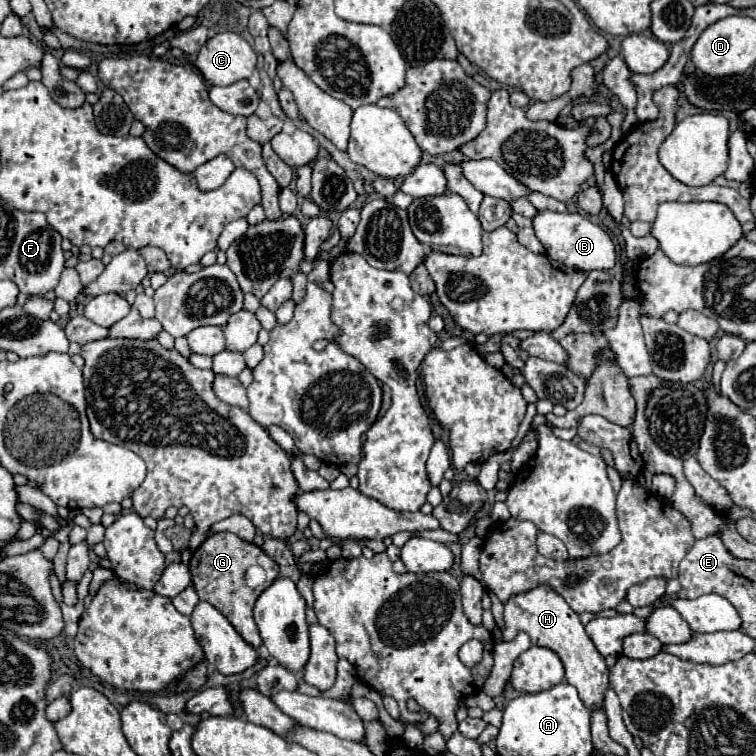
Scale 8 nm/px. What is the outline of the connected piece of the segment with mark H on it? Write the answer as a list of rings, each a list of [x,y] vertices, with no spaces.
[[[539,586],[509,598],[509,602],[505,602],[503,640],[513,640],[517,632],[525,632],[535,646],[549,648],[559,656],[565,666],[565,680],[577,688],[579,698],[589,710],[603,708],[605,690],[609,688],[609,668],[605,666],[605,658],[595,650],[583,624],[579,622],[579,616],[559,594],[555,594],[549,586]]]

